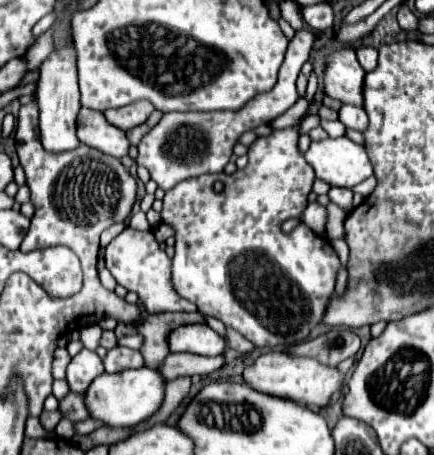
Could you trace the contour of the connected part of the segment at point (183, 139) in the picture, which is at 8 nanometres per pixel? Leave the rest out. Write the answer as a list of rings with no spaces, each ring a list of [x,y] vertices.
[[[308,30],[296,32],[296,36],[288,44],[286,60],[278,74],[278,84],[270,92],[262,92],[236,112],[170,112],[164,114],[162,120],[142,138],[138,144],[138,164],[148,168],[150,178],[162,188],[170,190],[180,180],[202,176],[202,174],[218,174],[224,170],[232,156],[232,148],[238,142],[238,136],[246,130],[254,130],[260,124],[268,124],[274,118],[282,116],[290,110],[300,98],[296,90],[296,78],[300,74],[302,64],[310,56],[310,48],[314,42],[314,34]]]

